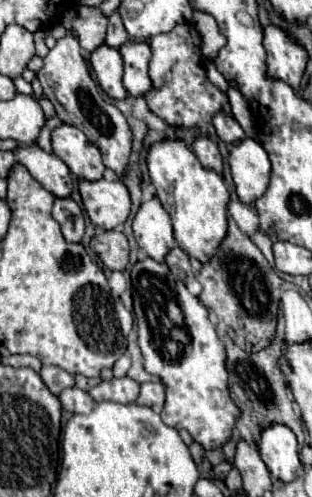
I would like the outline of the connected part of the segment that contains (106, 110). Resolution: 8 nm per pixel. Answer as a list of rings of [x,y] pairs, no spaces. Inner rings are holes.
[[[68,33],[62,37],[54,49],[44,57],[44,67],[38,71],[38,79],[44,87],[44,95],[52,101],[56,115],[66,125],[74,125],[92,145],[96,145],[102,151],[104,165],[112,169],[118,177],[126,173],[126,167],[130,163],[130,151],[132,151],[132,131],[124,119],[124,115],[110,103],[106,103],[100,95],[98,85],[92,81],[86,61],[82,59],[82,49],[78,45],[78,39]]]

